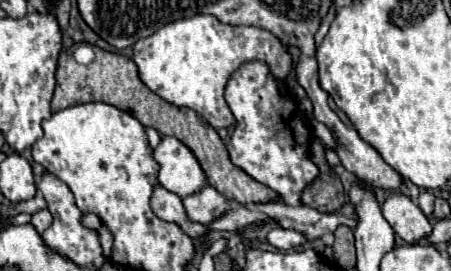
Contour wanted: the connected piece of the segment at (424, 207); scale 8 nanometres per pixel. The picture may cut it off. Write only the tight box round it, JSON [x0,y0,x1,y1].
[418,192,434,222]

